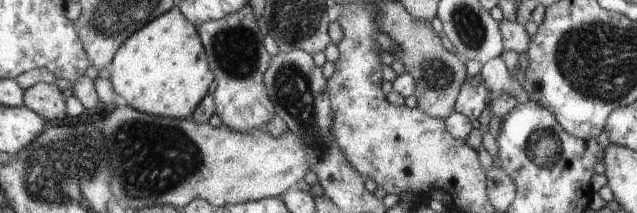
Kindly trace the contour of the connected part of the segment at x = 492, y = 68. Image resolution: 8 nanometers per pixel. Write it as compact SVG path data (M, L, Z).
M501 55L483 63L482 69L479 71L479 76L490 90L491 101L500 95L504 95L504 93L513 95L520 101L520 104L530 101L524 87L520 85L517 79L514 79L510 75L510 71L508 71L508 67Z

